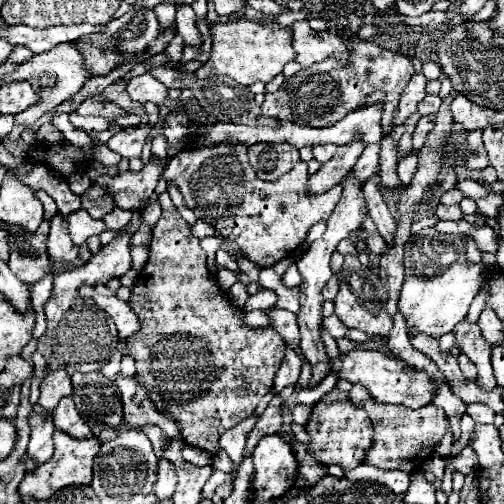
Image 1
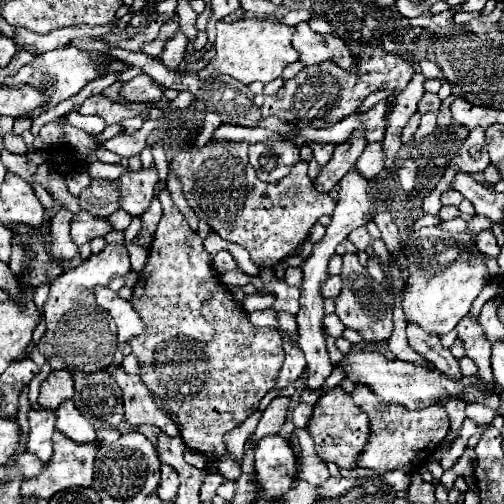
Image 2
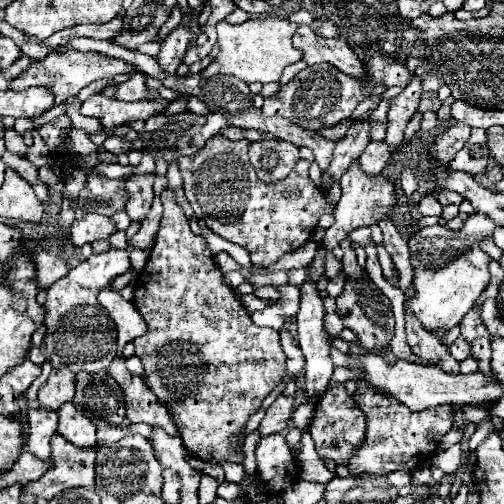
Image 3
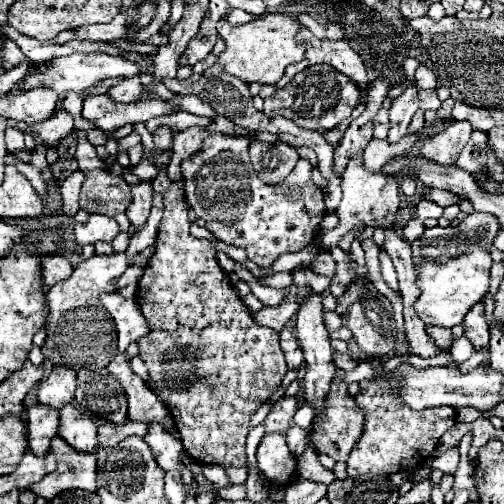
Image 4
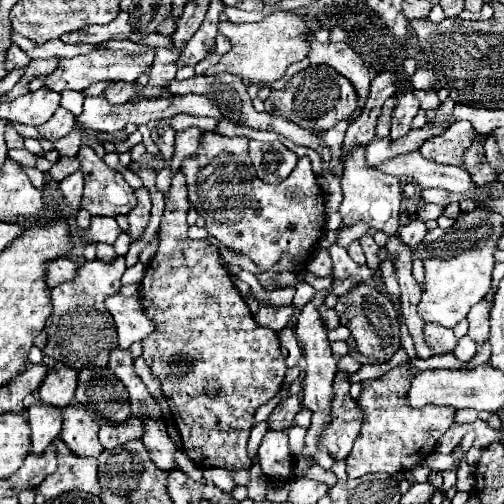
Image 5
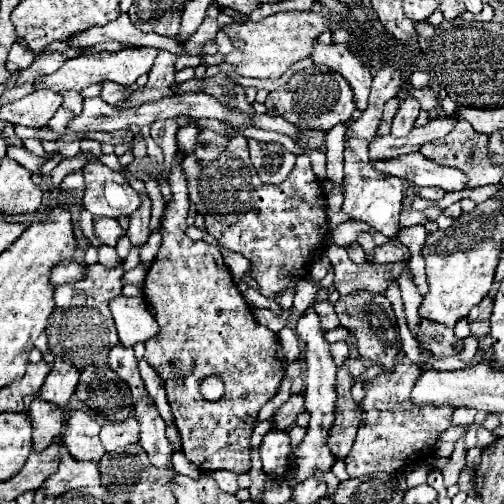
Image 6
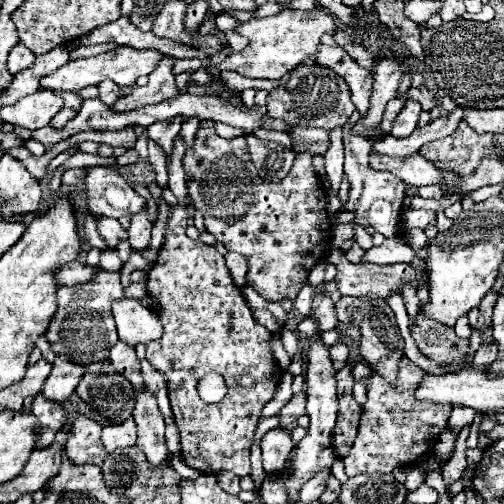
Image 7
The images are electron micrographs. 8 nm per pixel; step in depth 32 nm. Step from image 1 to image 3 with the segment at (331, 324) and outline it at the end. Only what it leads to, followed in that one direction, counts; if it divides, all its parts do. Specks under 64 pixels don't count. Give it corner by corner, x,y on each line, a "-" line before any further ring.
324,314
324,326
326,326
326,332
328,332
330,336
336,336
336,334
342,332
342,328
344,328
340,316
336,316
336,314

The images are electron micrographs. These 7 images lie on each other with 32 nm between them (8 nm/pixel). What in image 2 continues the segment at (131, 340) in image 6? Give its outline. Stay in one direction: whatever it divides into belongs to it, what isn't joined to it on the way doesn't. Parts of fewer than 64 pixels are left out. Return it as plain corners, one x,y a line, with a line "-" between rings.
96,288
94,290
96,302
110,312
118,326
118,344
126,344
130,338
142,334
146,330
142,318
136,314
134,306
128,300
122,300
116,292
110,288

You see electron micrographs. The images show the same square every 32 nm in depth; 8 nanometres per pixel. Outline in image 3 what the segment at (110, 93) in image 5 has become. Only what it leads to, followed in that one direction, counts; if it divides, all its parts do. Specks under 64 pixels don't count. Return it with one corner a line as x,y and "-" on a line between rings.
134,74
130,80
122,82
116,86
116,92
114,92
114,98
116,100
122,100
122,102
136,102
136,100
154,100
158,98
158,92
148,88
146,82
144,82
144,74

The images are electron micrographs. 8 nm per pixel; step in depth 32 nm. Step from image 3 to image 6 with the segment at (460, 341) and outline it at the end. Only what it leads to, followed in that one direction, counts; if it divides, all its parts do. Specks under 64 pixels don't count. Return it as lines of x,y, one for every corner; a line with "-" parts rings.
468,336
462,340
462,345
458,357
465,363
469,363
478,351
479,342
476,337

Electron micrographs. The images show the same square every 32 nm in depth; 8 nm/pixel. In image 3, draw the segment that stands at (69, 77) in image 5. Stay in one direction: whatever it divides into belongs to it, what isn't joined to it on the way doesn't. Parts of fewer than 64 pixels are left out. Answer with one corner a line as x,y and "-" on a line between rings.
70,50
66,54
50,54
48,58
40,60
40,62
32,62
30,68
25,70
18,78
10,80
13,90
22,91
30,87
45,87
52,89
55,94
55,105
58,105
68,96
78,94
82,88
86,88
88,84
102,80
102,78
114,78
118,74
130,74
134,72
136,66
118,60
118,58
108,58
104,54
98,52
76,52

